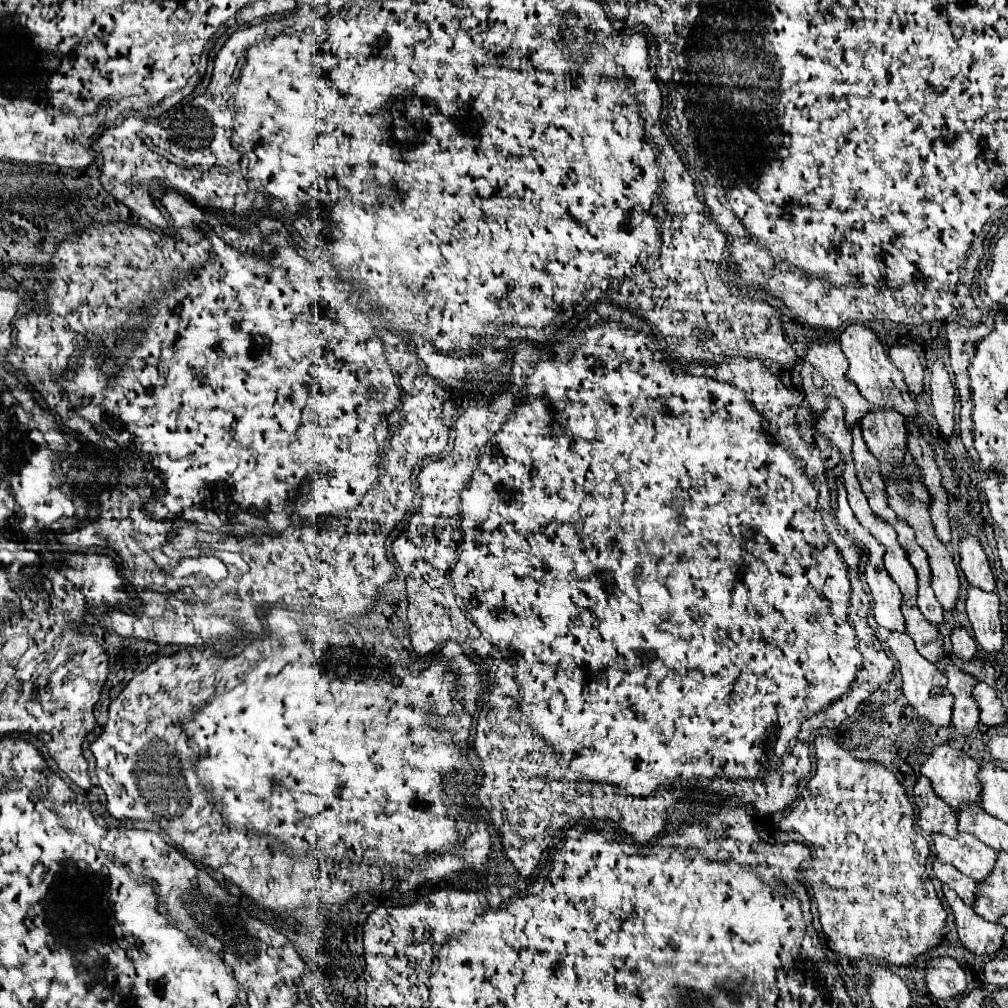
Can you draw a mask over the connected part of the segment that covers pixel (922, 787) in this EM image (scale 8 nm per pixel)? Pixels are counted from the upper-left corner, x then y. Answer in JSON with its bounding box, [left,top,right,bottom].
[913,777,957,837]

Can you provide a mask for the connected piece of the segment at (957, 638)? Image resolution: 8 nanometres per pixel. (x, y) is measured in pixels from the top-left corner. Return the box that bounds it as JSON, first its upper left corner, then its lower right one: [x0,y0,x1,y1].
[951,625,975,659]

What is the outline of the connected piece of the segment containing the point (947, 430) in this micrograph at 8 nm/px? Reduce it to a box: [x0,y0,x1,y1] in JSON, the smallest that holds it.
[931,361,955,435]

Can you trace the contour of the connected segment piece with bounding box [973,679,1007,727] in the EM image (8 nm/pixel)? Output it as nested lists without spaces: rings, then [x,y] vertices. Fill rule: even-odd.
[[[977,679],[975,687],[973,687],[973,699],[977,701],[977,705],[981,709],[981,723],[991,727],[991,725],[1001,725],[1005,721],[1007,713],[1005,713],[1005,707],[1003,707],[1001,699],[981,679]]]

